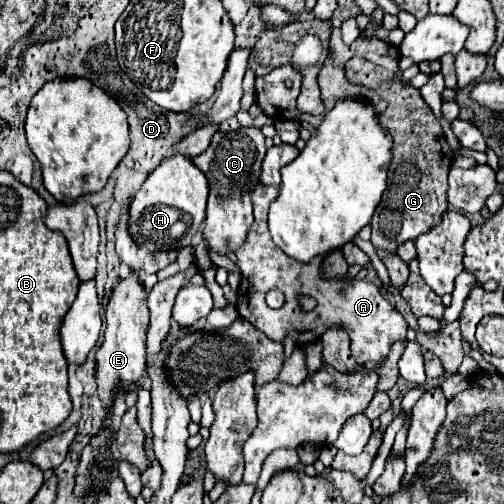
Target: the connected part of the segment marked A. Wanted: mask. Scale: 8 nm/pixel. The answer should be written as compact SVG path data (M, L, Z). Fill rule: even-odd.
M264 186L254 188L254 224L250 228L250 236L246 238L246 244L242 246L242 252L238 252L238 266L242 270L242 282L238 290L238 314L250 324L254 324L258 330L262 330L270 340L284 340L286 336L292 336L296 344L306 344L330 328L330 324L342 324L352 340L352 358L356 364L364 366L366 362L380 362L392 342L406 338L406 322L402 314L380 294L378 286L368 280L354 280L352 286L344 292L344 280L322 280L318 266L322 260L314 260L314 264L298 264L298 260L286 256L278 246L272 244L270 230L268 230L268 206L278 196L278 188ZM278 288L284 292L286 302L282 308L268 308L264 296L268 290ZM300 296L314 296L316 308L310 312L304 312L300 308L298 298Z

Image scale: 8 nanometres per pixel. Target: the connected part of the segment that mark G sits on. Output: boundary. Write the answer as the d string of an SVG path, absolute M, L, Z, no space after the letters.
M352 58L346 64L346 78L352 84L374 90L388 102L390 116L380 116L380 126L392 136L392 162L388 168L386 192L372 216L370 226L374 248L392 254L398 244L418 238L442 218L442 212L448 208L448 170L452 166L454 152L444 138L440 122L434 118L420 92L404 84L402 74L386 72L364 58Z

